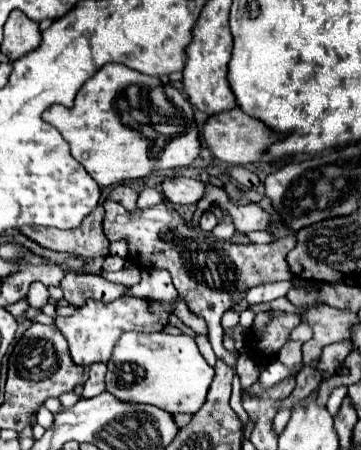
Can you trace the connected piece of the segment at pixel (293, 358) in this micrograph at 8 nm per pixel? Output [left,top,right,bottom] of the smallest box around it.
[279,342,303,366]

